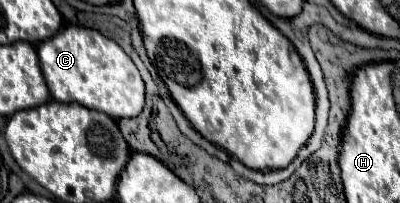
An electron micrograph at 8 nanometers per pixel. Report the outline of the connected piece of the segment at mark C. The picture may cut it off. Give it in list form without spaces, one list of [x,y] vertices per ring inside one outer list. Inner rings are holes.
[[[71,24],[63,26],[53,38],[37,46],[37,54],[45,82],[55,100],[79,102],[87,108],[105,112],[115,120],[141,114],[145,104],[145,84],[141,74],[123,48],[101,32]]]

